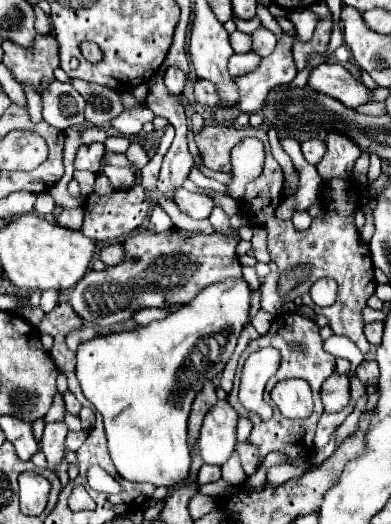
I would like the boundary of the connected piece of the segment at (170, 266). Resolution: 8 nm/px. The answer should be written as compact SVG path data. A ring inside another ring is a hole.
M245 214L229 218L231 236L225 234L195 234L179 228L171 228L161 234L137 230L123 244L125 262L119 266L107 266L103 272L87 272L85 280L77 282L71 290L71 306L85 320L101 328L127 322L141 308L171 308L175 304L187 304L197 296L199 288L223 280L225 276L241 276L241 264L235 254L241 242L239 228L245 224Z

